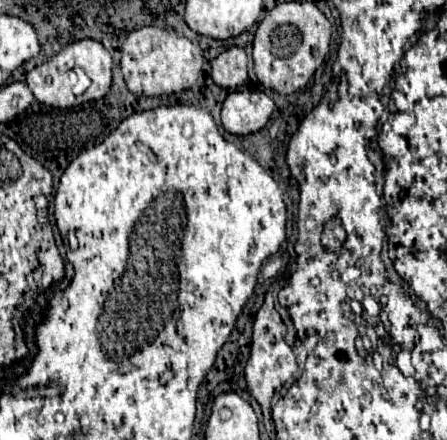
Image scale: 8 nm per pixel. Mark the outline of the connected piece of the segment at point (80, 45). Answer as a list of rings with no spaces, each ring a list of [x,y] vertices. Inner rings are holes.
[[[80,39],[74,41],[70,45],[66,45],[54,59],[34,67],[28,75],[26,75],[26,83],[32,89],[34,97],[48,105],[48,107],[58,107],[58,109],[66,109],[66,107],[74,107],[80,105],[84,101],[94,101],[94,99],[102,99],[112,83],[112,55],[104,49],[102,43],[94,41],[94,39]],[[82,67],[84,73],[90,77],[92,85],[86,89],[86,93],[82,93],[80,97],[74,95],[74,85],[76,85],[76,73],[74,69]]]

